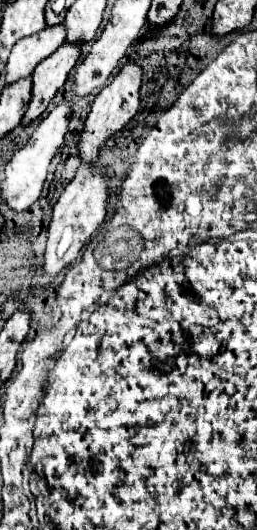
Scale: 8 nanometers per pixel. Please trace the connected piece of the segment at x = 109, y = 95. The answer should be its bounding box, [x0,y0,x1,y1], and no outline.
[78,63,142,163]

